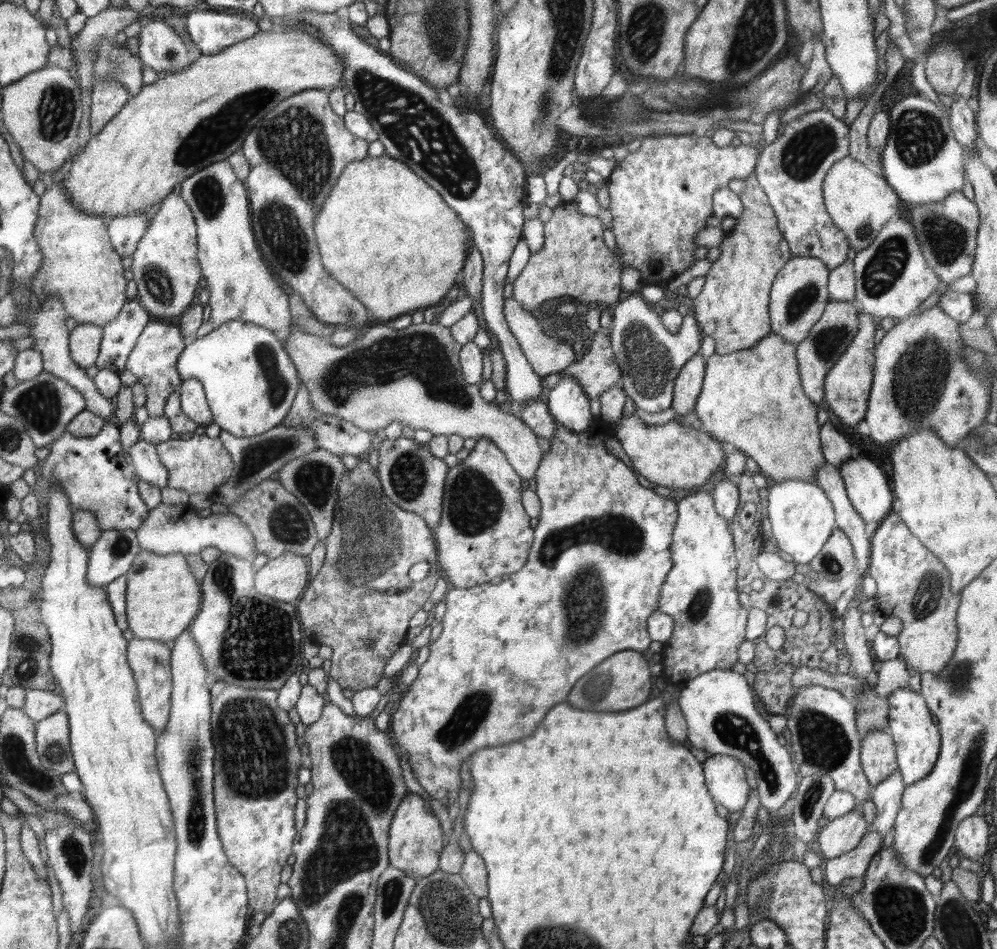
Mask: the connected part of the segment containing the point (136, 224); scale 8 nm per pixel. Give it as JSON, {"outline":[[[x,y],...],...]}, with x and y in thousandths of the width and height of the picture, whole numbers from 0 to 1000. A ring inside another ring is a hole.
{"outline":[[[133,223],[124,228],[114,228],[107,235],[112,261],[121,271],[132,270],[139,253],[147,243],[149,232],[145,229],[145,224]]]}

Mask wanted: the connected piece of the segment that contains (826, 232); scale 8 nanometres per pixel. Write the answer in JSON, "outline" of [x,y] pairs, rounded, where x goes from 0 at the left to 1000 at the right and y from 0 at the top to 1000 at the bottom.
{"outline":[[[821,115],[783,134],[778,146],[764,156],[755,183],[769,204],[793,270],[821,272],[835,285],[850,273],[853,259],[830,226],[825,194],[835,174],[853,162],[852,133],[834,117]]]}

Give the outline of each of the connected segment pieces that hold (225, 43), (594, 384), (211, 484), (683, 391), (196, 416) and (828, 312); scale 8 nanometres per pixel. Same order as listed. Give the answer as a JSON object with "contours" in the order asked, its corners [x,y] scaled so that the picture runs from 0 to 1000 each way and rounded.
{"contours":[[[[191,9],[186,31],[191,42],[205,58],[219,57],[238,44],[253,40],[259,33],[258,19],[214,11]]],[[[600,349],[590,373],[581,381],[574,381],[567,391],[546,397],[546,405],[556,409],[564,396],[576,397],[591,420],[601,418],[613,407],[620,406],[625,399],[624,391],[614,369],[614,360],[610,353]]],[[[193,457],[180,464],[171,463],[156,468],[155,473],[170,499],[168,512],[185,516],[190,523],[202,518],[213,522],[232,503],[234,496],[235,488],[231,477],[225,473],[221,462],[213,463],[207,457],[201,457],[201,459]]],[[[698,372],[678,398],[675,407],[673,429],[679,434],[680,440],[697,432],[698,420],[702,415],[707,394],[708,378]]],[[[193,399],[183,403],[179,412],[182,431],[191,443],[205,449],[214,445],[214,436],[209,428],[206,411],[201,401]]],[[[834,316],[826,327],[824,334],[818,342],[814,345],[809,356],[798,366],[798,381],[800,384],[800,394],[807,416],[812,421],[820,426],[827,419],[826,399],[830,391],[843,380],[844,373],[851,368],[855,357],[859,355],[861,349],[861,323],[859,318],[841,318]]]]}

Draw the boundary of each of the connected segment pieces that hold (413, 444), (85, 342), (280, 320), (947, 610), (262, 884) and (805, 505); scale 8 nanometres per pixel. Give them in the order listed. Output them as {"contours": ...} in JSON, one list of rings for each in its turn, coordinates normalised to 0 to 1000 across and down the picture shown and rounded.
{"contours":[[[[387,463],[381,468],[377,497],[387,523],[403,537],[420,542],[433,558],[442,549],[446,506],[450,494],[444,484],[429,474],[428,468],[422,469],[415,463]]],[[[78,341],[69,351],[70,375],[80,388],[86,390],[95,386],[102,357],[102,345],[92,341]]],[[[221,170],[182,192],[180,205],[189,214],[196,230],[199,276],[211,307],[213,333],[196,350],[197,357],[209,355],[225,339],[237,337],[270,347],[281,360],[287,360],[295,344],[290,311],[279,300],[257,259],[245,192],[239,190],[227,170]]],[[[897,537],[885,547],[885,551],[878,558],[873,572],[873,594],[870,605],[878,612],[880,625],[878,631],[881,642],[890,650],[903,651],[905,664],[900,670],[902,677],[902,689],[907,691],[907,698],[918,711],[935,709],[940,711],[950,698],[955,693],[960,682],[961,661],[959,658],[960,641],[964,633],[964,625],[957,626],[953,619],[952,601],[943,592],[943,589],[935,584],[922,567],[919,567],[911,558],[904,544]]],[[[215,719],[211,722],[211,731],[213,731],[213,780],[215,780],[215,788],[217,788],[217,799],[215,799],[215,847],[216,860],[218,862],[218,876],[220,883],[227,900],[228,905],[237,917],[246,925],[248,934],[248,947],[250,954],[259,962],[271,963],[275,958],[275,950],[277,950],[277,939],[281,932],[281,919],[287,911],[290,902],[294,900],[294,890],[296,889],[297,872],[296,868],[296,852],[299,844],[297,838],[297,830],[299,828],[299,810],[301,809],[302,793],[299,783],[297,783],[296,765],[289,756],[289,751],[283,748],[278,741],[280,727],[271,726],[246,726],[241,723],[233,723],[227,719]]],[[[790,505],[773,508],[770,513],[769,544],[778,576],[794,592],[810,594],[823,580],[835,560],[840,556],[838,540],[820,508]]]]}

